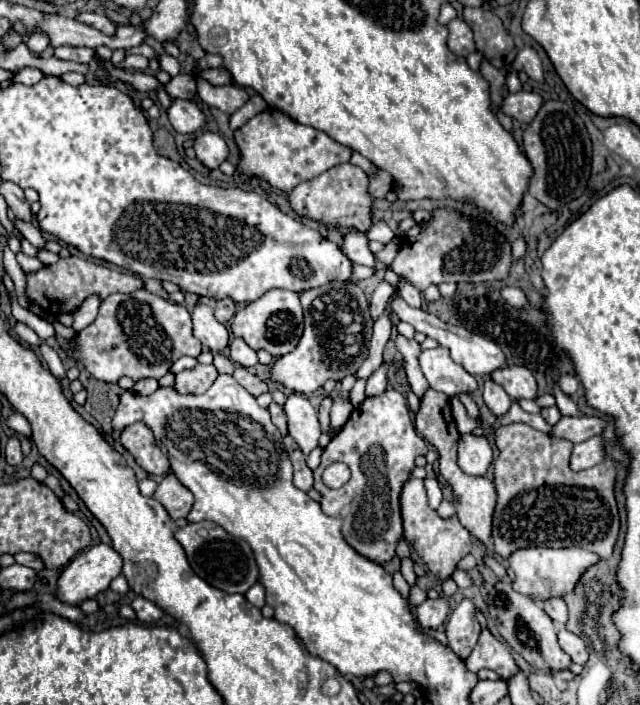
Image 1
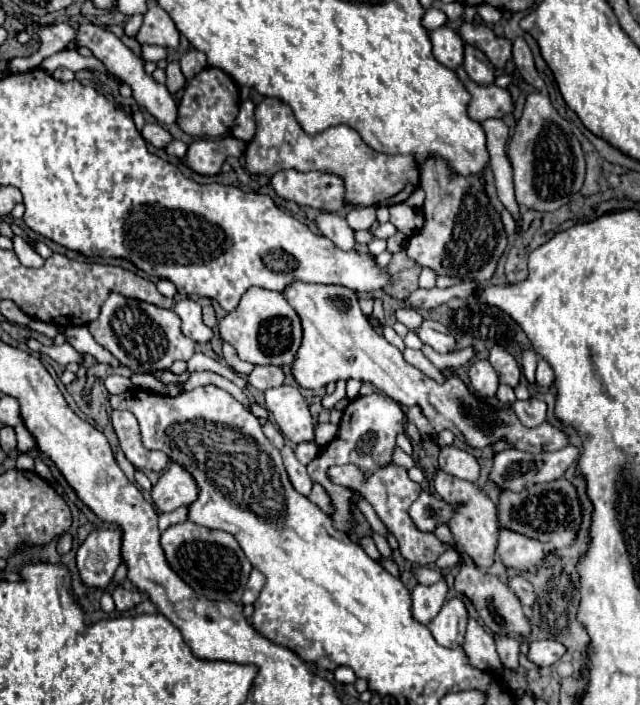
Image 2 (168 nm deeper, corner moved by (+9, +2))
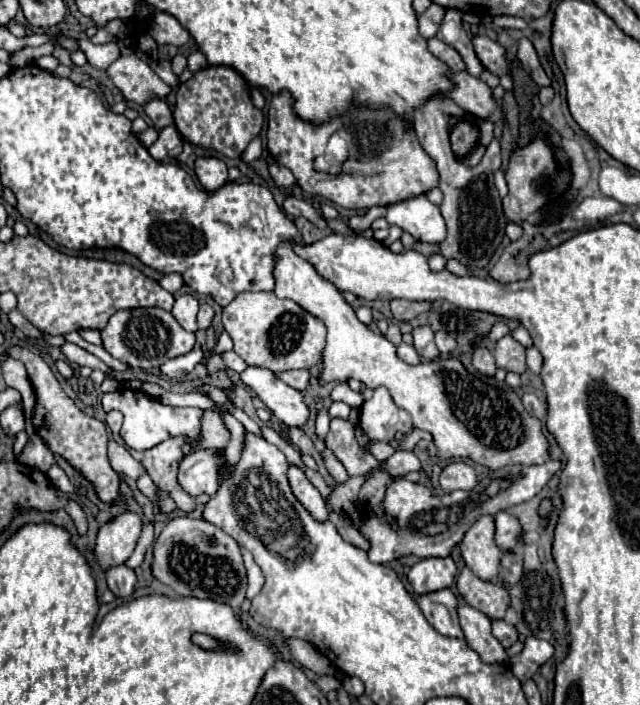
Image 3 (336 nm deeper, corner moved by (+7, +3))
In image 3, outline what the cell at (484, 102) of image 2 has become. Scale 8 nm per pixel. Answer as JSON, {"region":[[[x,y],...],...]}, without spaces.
{"region":[[[457,72],[449,78],[453,82],[453,88],[449,90],[449,98],[457,106],[471,112],[475,118],[487,118],[495,110],[491,88],[483,80],[469,76],[469,72]]]}

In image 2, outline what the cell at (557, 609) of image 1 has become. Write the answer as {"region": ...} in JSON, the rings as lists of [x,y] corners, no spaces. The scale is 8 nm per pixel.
{"region":[[[521,575],[511,577],[507,585],[509,585],[509,587],[515,591],[515,595],[519,597],[519,601],[521,601],[521,605],[523,605],[525,613],[527,613],[527,615],[531,615],[531,609],[533,609],[533,605],[537,603],[537,595],[535,595],[533,585],[531,585],[525,577],[521,577]]]}

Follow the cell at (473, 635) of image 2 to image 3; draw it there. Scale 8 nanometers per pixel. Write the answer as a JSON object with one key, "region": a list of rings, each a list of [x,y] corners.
{"region":[[[459,604],[457,614],[459,614],[459,622],[461,622],[469,648],[475,650],[483,662],[503,664],[509,660],[505,654],[505,648],[491,634],[491,620],[483,612],[479,612],[467,604]]]}

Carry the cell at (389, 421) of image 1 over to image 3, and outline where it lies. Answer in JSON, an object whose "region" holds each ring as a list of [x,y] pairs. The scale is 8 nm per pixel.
{"region":[[[377,388],[373,398],[361,406],[359,426],[371,440],[391,442],[399,422],[401,426],[411,426],[411,416],[393,402],[387,388]]]}

